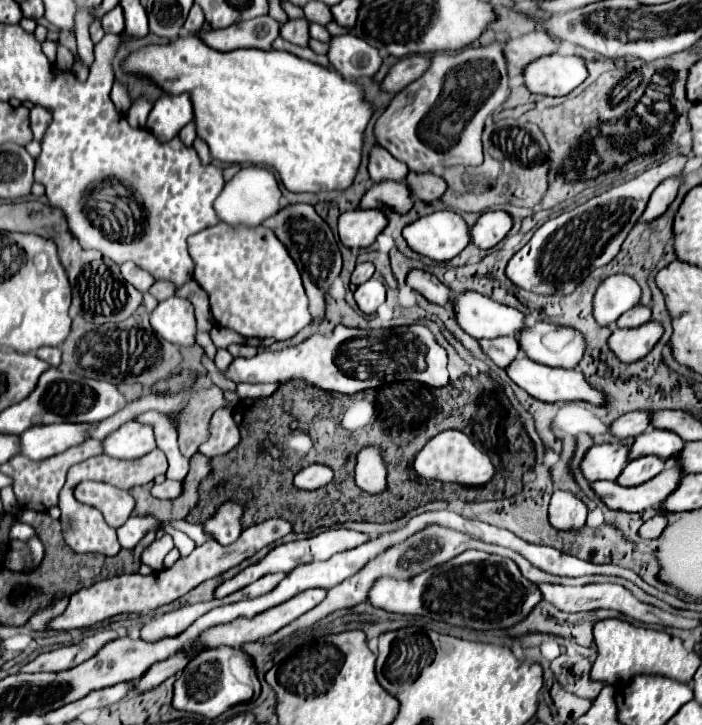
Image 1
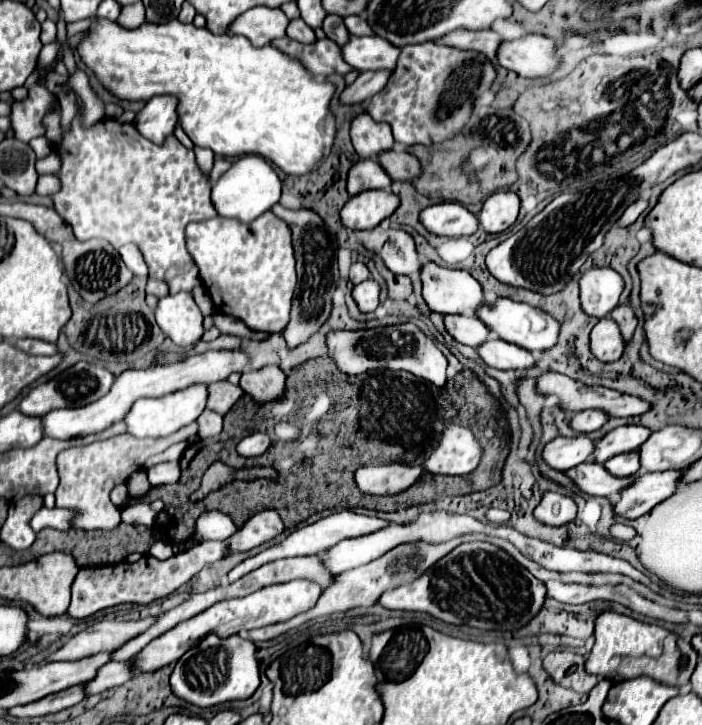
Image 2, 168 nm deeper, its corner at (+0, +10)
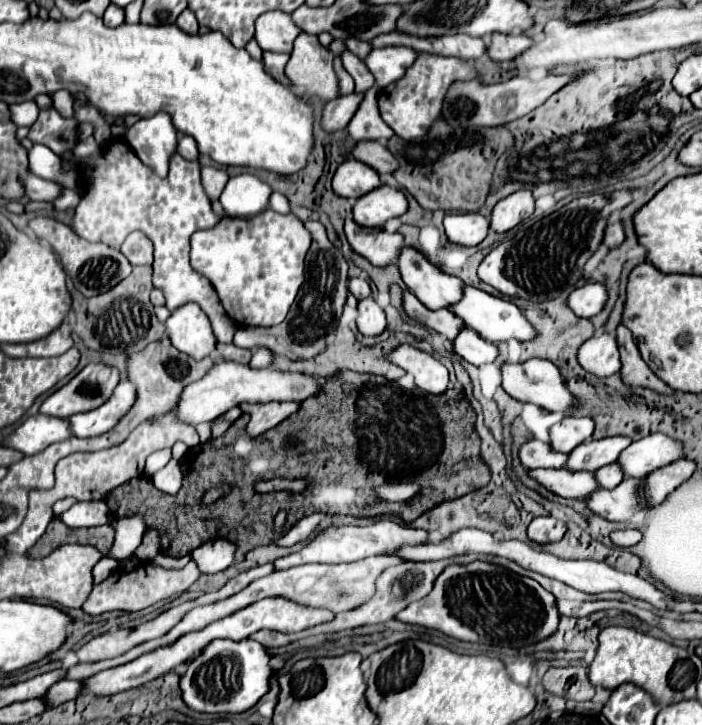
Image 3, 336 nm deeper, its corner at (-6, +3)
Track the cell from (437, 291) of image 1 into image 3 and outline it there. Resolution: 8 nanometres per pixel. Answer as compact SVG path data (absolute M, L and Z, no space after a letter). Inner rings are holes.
M350 217L346 219L344 233L350 247L376 267L394 265L404 247L404 237L400 233L388 233L384 229L366 229L356 225Z

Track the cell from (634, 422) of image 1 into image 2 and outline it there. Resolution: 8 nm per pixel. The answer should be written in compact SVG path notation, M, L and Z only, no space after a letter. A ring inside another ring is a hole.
M584 410L570 416L570 428L580 434L588 434L598 430L602 424L606 424L606 420L608 420L608 414L602 410Z

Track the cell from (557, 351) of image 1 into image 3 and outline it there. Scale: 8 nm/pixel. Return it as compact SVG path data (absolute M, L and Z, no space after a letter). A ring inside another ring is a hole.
M466 285L466 293L464 293L462 301L458 305L454 305L454 313L458 313L458 317L462 317L466 321L466 327L474 329L478 335L482 335L484 339L488 339L492 343L504 343L510 339L526 343L526 341L534 341L538 337L538 331L534 329L534 325L526 319L526 315L514 303L510 303L502 297L488 295L476 287Z

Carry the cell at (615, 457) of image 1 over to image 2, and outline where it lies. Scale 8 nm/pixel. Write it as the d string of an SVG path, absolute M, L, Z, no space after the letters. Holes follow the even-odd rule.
M580 434L574 438L554 438L542 448L542 460L554 470L568 470L580 462L592 462L594 442Z

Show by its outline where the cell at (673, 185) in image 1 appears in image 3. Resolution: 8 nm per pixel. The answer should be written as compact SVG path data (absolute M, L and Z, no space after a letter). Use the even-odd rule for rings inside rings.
M616 221L612 223L610 227L606 227L606 233L604 233L604 243L608 247L618 247L622 241L624 241L624 223L622 221Z

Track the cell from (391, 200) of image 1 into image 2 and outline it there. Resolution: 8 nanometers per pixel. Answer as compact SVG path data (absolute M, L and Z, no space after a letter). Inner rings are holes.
M374 158L352 164L346 178L346 190L350 192L350 196L356 196L364 190L378 190L378 188L388 190L390 184L392 178L382 170L382 166Z

